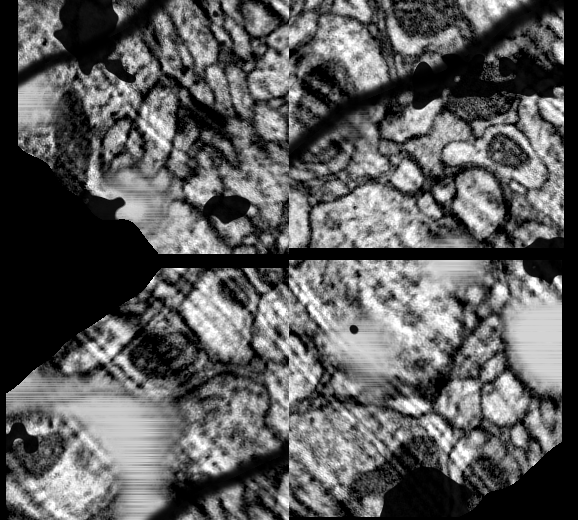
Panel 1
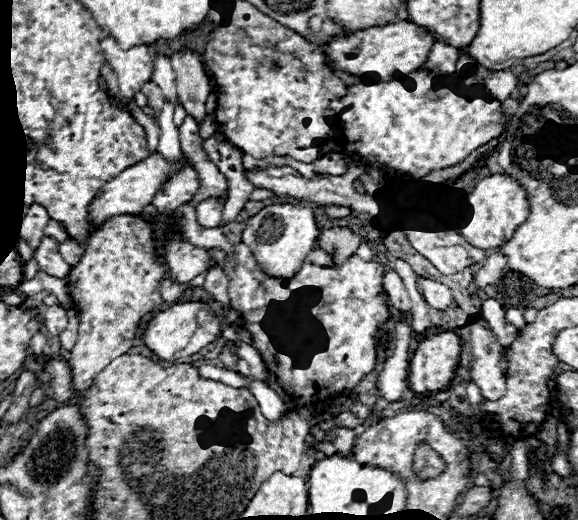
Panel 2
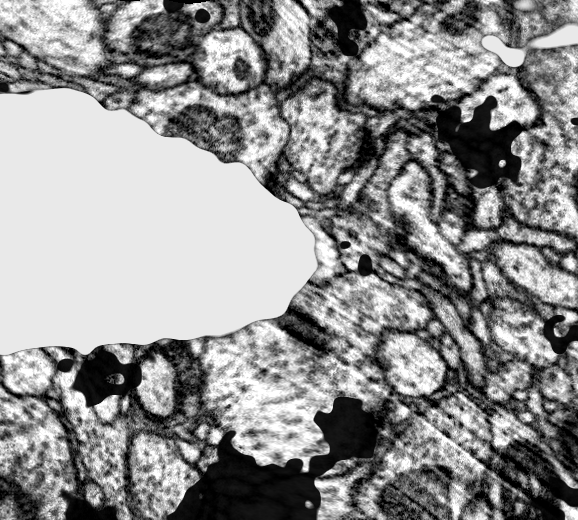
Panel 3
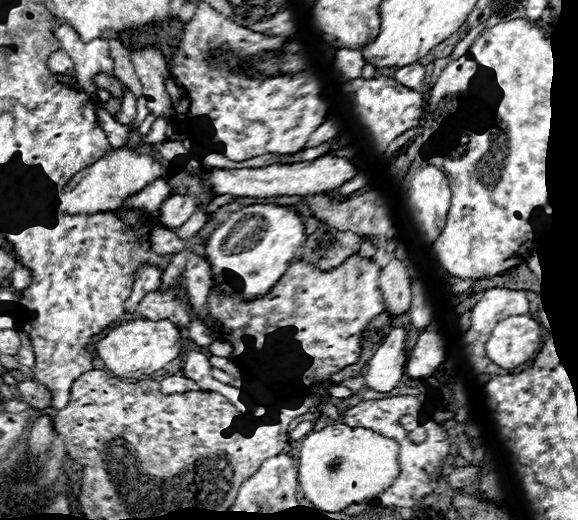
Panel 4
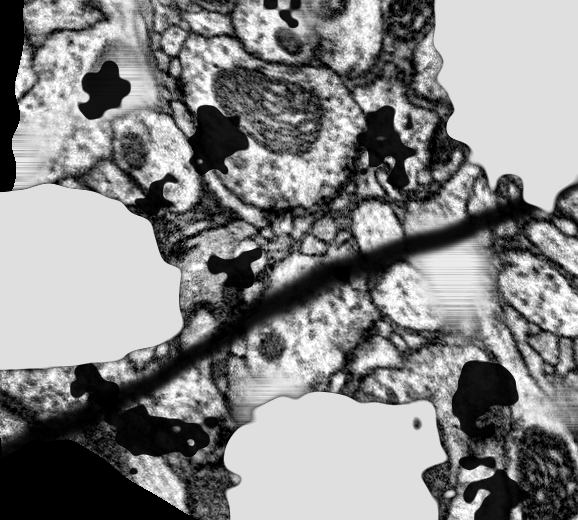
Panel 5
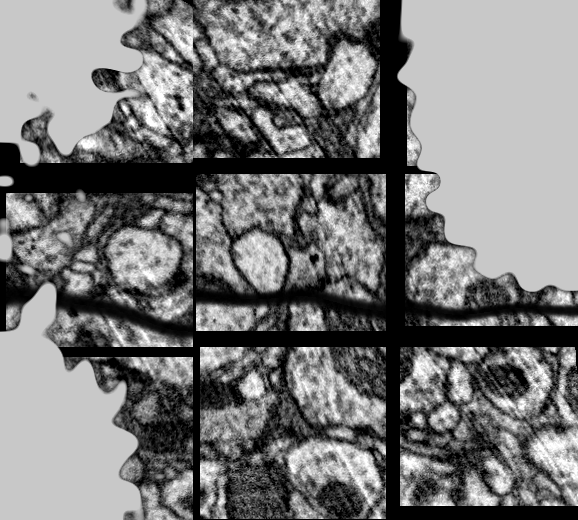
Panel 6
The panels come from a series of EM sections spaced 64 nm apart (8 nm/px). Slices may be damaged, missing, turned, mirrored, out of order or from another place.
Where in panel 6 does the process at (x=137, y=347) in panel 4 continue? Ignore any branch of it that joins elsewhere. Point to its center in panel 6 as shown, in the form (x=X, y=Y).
(x=144, y=261)

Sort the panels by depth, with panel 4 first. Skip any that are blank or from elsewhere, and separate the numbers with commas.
4, 2, 1, 3, 5, 6

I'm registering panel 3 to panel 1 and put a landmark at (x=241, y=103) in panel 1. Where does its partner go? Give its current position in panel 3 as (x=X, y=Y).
(x=446, y=308)

